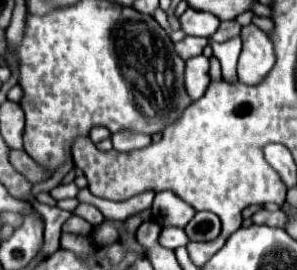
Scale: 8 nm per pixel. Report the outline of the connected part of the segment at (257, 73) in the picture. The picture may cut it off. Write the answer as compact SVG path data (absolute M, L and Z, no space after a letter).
M249 24L241 30L243 50L237 64L237 76L245 84L259 84L275 64L273 44L263 30Z

